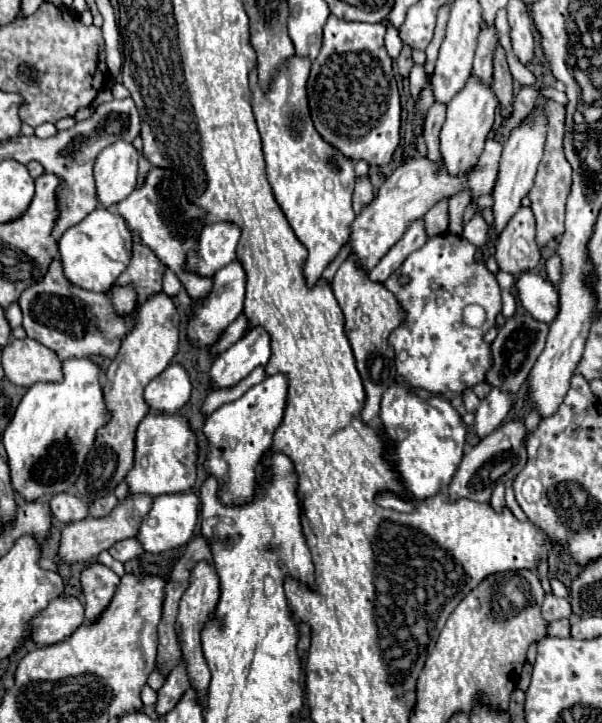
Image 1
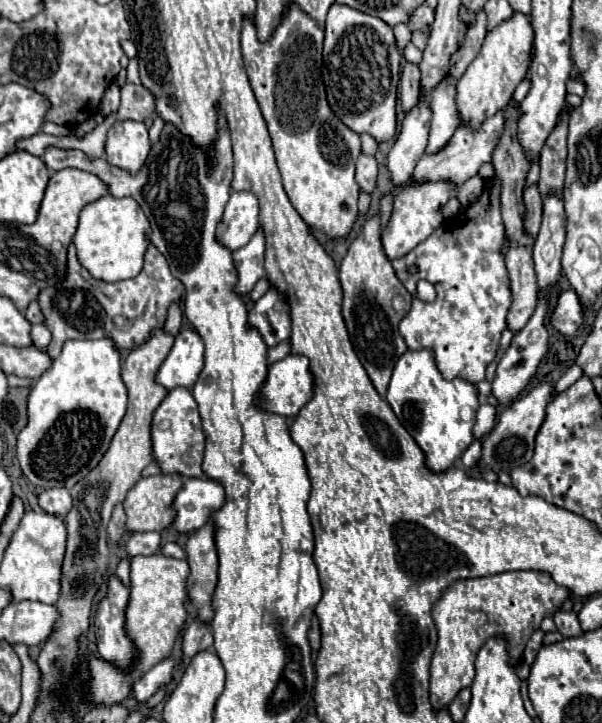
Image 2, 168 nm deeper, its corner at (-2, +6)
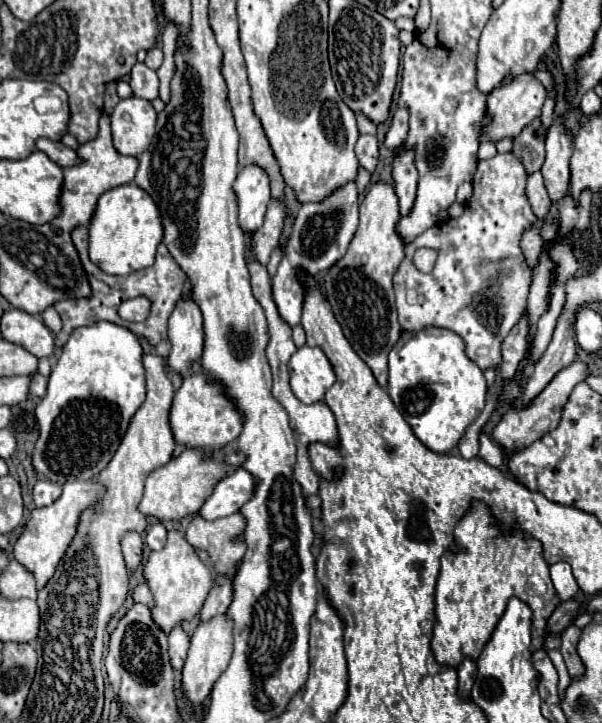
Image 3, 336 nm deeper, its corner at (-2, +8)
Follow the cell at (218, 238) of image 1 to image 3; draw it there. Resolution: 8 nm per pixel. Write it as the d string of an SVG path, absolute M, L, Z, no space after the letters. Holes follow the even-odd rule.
M257 165L243 167L233 185L239 209L239 225L245 235L255 233L263 225L267 205L271 203L269 179Z

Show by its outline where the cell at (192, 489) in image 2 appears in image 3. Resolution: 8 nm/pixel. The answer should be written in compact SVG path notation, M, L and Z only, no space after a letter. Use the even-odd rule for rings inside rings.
M237 469L229 473L219 483L215 483L211 495L201 505L199 515L211 521L237 513L239 507L251 497L253 487L255 487L255 479L245 469Z

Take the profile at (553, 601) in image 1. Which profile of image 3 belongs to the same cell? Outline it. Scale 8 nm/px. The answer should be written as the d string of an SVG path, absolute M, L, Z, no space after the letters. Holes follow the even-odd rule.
M569 625L563 633L561 633L561 653L563 653L563 659L565 659L565 665L569 669L569 675L571 677L577 677L583 673L583 665L579 661L579 655L577 655L577 643L579 643L579 635L581 635L581 629L577 625Z

